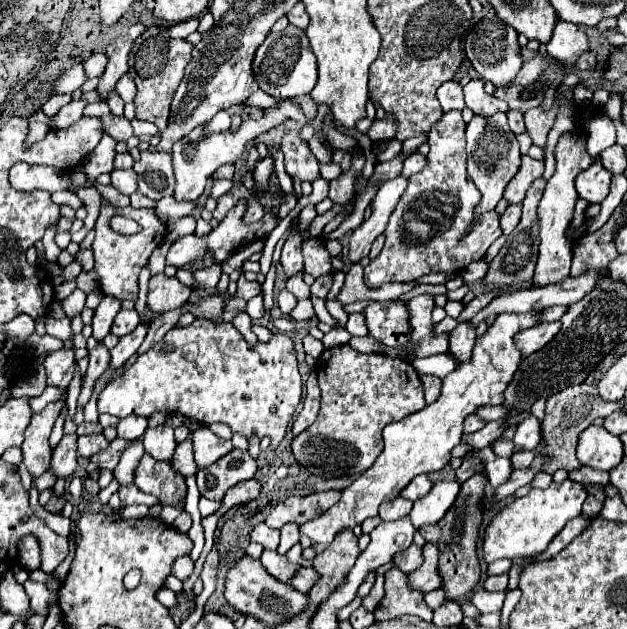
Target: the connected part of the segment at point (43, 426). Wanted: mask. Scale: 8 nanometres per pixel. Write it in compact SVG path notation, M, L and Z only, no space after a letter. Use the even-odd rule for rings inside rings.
M61 396L55 402L49 402L45 410L33 412L31 426L25 430L23 440L23 462L27 464L27 470L33 478L39 478L51 464L51 448L49 448L49 434L51 428L65 406L65 396Z

